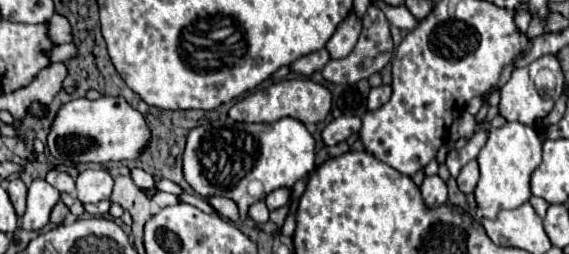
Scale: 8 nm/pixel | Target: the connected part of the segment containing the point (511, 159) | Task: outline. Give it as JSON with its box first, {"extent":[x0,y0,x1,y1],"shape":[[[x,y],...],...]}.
{"extent":[475,122,541,218],"shape":[[[507,122],[505,126],[491,130],[487,144],[479,152],[481,178],[475,188],[475,216],[495,218],[503,208],[519,208],[531,198],[531,172],[541,164],[541,136],[535,128],[521,122]]]}

